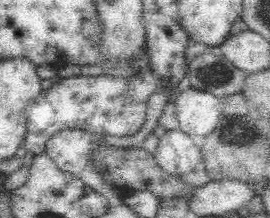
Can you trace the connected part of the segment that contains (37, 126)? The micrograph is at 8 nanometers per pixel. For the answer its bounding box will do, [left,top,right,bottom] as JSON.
[23,70,158,156]

